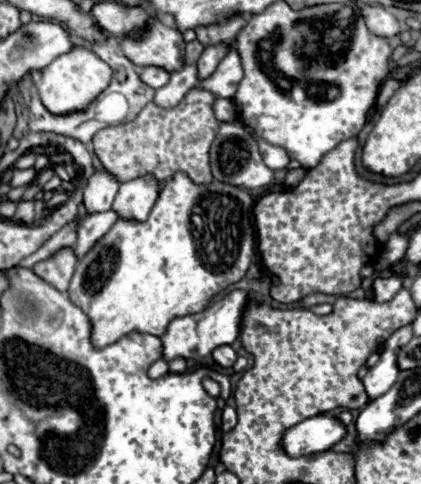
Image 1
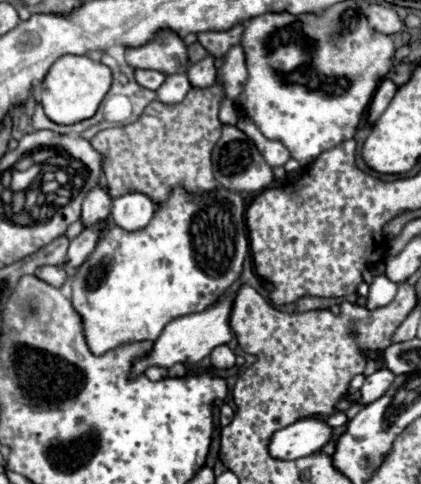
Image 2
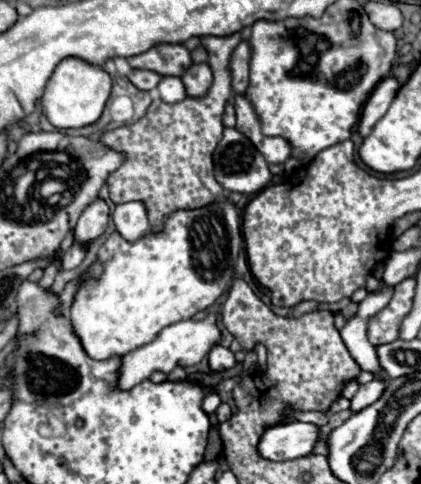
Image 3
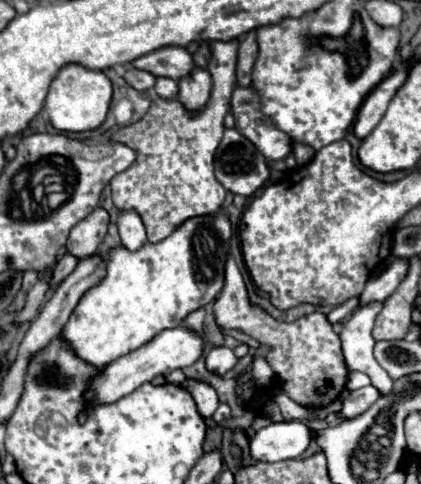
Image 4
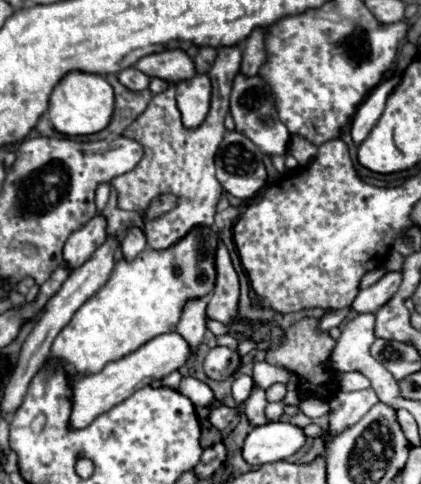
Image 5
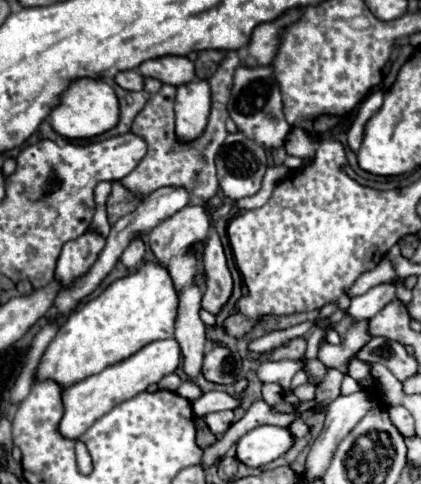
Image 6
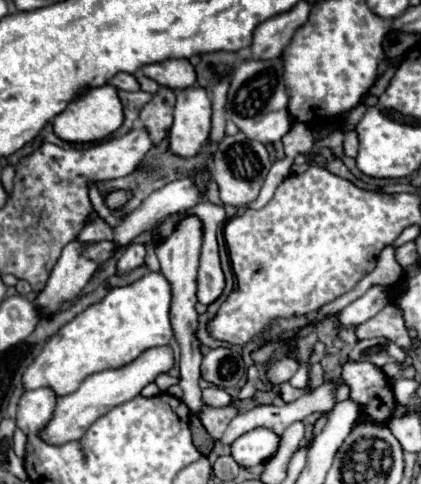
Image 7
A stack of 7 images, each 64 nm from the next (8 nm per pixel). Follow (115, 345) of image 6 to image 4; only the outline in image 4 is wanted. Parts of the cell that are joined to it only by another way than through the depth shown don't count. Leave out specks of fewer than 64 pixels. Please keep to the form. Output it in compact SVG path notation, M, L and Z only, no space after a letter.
M222 212L214 216L202 216L186 220L168 240L160 244L146 242L140 250L128 252L126 248L110 250L108 258L108 276L92 290L88 290L80 304L74 308L68 324L62 330L62 340L68 348L86 364L102 368L112 360L144 346L158 332L166 328L176 328L182 324L188 312L210 304L224 284L224 260L228 256L228 240L232 236L232 228L228 218Z

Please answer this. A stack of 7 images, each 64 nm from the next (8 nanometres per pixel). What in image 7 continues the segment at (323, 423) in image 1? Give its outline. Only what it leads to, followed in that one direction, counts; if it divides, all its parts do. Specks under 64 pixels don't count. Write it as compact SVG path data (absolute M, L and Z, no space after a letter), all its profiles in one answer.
M256 428L252 432L246 432L244 436L236 438L230 444L230 456L242 466L242 468L252 468L262 462L266 462L278 446L278 436L272 430L266 428Z

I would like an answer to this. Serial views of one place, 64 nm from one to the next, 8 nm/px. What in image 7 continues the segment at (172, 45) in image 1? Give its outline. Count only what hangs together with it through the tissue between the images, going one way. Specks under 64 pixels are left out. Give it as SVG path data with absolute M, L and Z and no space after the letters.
M166 60L158 64L148 64L142 68L144 76L156 80L160 86L172 90L186 90L196 84L194 68L188 60Z

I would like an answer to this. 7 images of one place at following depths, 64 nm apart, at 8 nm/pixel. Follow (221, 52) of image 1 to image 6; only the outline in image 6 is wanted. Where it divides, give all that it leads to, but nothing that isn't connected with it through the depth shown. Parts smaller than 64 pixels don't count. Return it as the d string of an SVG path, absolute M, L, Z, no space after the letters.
M194 80L178 88L176 94L176 136L190 144L206 130L210 116L210 86L204 80Z

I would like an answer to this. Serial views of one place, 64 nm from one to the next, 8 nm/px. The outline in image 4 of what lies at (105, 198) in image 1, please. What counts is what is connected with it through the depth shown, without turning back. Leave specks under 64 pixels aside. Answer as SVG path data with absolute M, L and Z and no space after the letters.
M96 208L92 216L86 216L84 220L80 220L80 224L76 224L76 228L70 230L70 238L66 242L68 254L72 254L78 260L94 254L106 236L108 218L110 216L104 208Z

